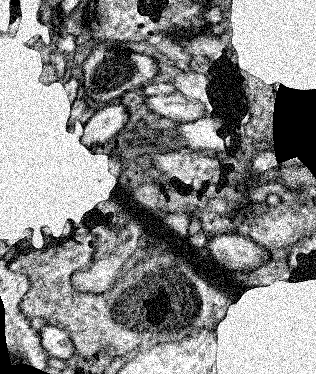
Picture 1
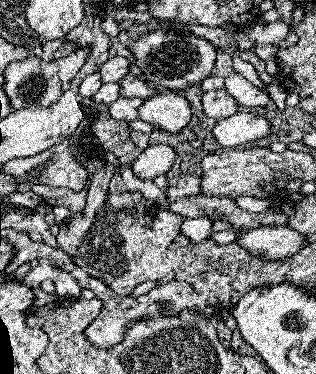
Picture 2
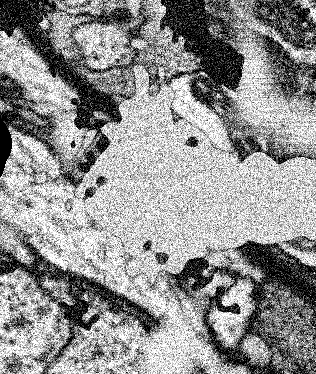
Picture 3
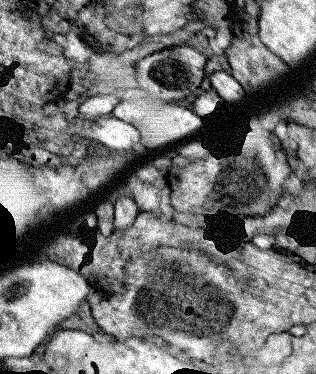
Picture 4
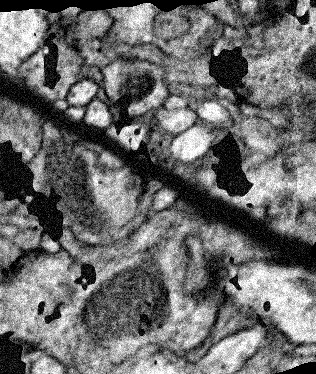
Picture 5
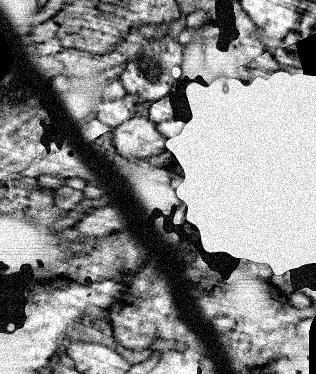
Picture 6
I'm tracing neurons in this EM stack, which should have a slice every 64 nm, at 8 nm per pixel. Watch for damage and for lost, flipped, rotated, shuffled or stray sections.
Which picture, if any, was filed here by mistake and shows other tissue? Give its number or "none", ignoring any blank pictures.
3

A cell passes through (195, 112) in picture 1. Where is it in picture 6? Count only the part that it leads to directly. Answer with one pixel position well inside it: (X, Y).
(118, 114)

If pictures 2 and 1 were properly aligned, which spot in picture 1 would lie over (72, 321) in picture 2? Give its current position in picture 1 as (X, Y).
(61, 263)

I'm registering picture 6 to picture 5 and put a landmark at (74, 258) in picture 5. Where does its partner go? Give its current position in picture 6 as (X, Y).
(207, 292)

